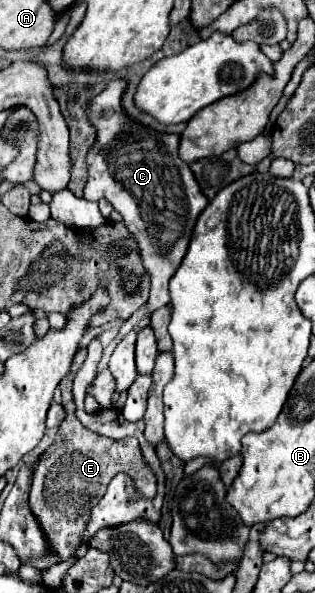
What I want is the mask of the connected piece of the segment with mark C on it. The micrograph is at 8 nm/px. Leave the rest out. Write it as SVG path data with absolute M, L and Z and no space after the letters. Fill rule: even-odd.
M111 81L89 105L89 121L97 129L97 139L87 153L89 181L85 185L85 197L89 201L99 201L101 197L105 197L113 205L113 209L117 209L123 215L123 223L137 239L145 269L151 275L151 293L147 307L153 313L155 309L169 303L169 279L181 265L193 235L193 227L209 201L201 193L199 183L195 181L195 175L189 169L189 165L179 157L179 135L161 135L157 131L131 123L121 111L123 89L123 81Z

